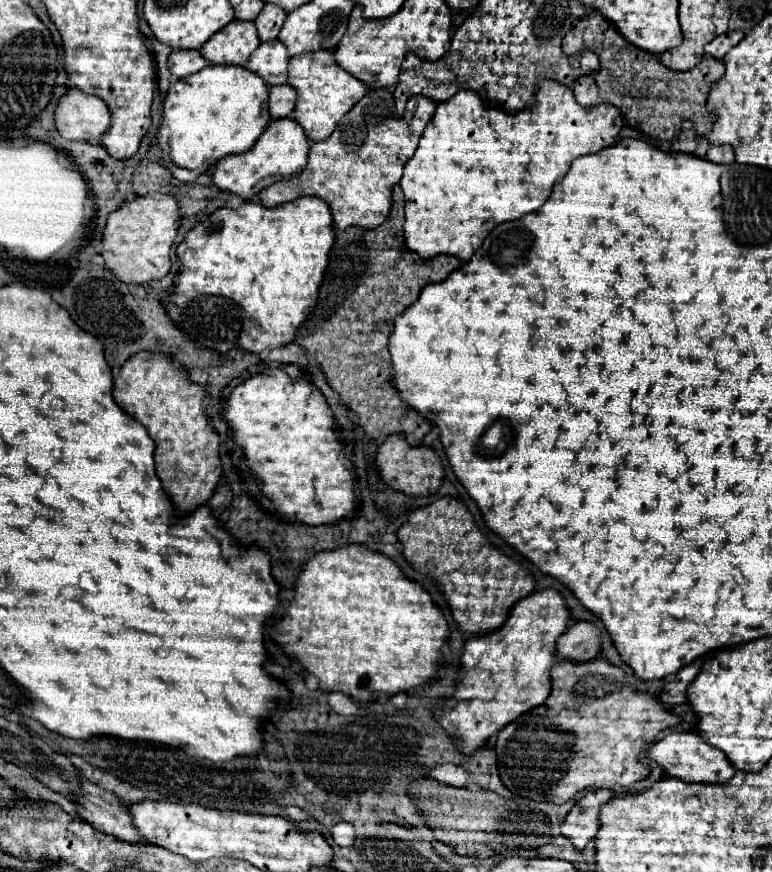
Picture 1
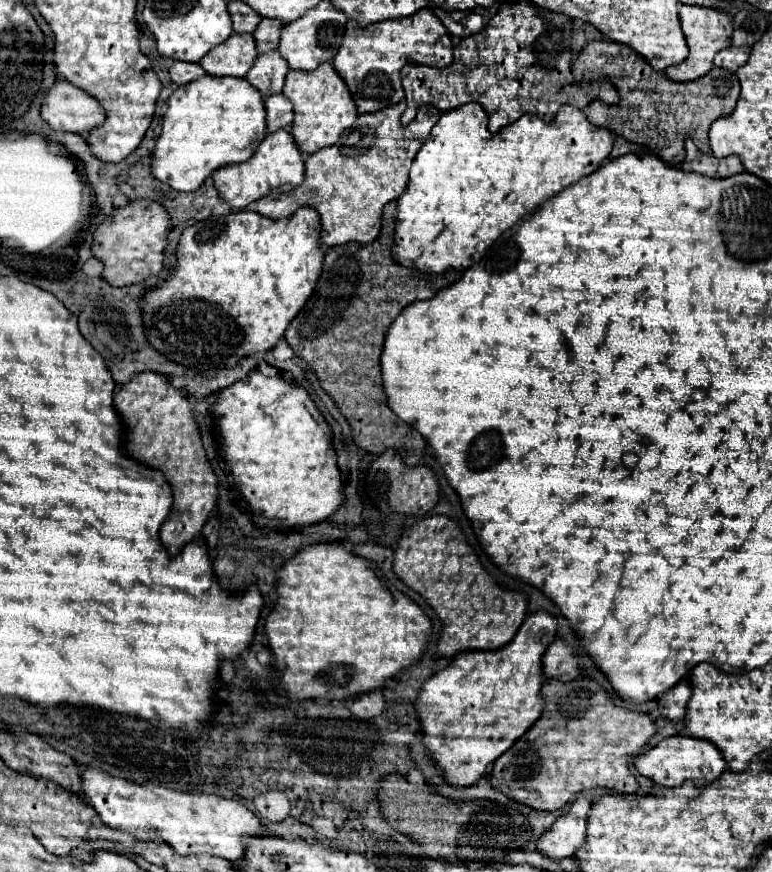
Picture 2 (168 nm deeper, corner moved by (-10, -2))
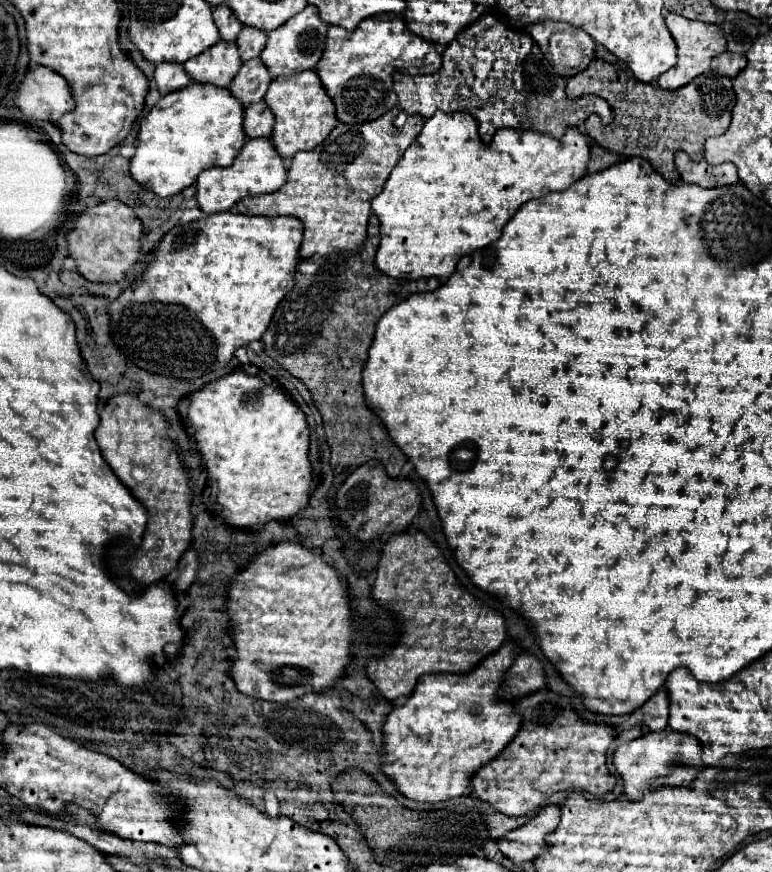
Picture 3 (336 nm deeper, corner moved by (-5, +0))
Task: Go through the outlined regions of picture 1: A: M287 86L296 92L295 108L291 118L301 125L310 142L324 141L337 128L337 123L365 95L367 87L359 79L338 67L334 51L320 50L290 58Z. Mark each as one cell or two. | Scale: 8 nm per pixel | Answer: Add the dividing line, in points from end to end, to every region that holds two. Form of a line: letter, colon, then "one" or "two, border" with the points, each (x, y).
A: one

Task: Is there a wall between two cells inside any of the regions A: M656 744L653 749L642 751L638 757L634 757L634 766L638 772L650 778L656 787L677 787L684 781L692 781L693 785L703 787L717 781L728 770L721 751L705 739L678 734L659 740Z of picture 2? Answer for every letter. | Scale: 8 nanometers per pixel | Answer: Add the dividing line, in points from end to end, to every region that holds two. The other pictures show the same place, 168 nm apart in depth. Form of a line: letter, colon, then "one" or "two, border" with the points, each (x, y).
A: one

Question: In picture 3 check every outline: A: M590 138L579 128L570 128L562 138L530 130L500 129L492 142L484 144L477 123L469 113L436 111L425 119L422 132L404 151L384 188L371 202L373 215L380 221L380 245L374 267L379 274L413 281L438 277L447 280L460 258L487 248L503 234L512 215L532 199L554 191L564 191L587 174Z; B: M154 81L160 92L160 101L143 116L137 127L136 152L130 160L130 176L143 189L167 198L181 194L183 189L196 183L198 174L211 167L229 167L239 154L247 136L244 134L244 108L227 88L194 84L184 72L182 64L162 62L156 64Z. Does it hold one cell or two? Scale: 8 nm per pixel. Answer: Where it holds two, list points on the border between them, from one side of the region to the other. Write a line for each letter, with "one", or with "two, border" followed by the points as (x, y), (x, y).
A: one
B: two, border (191, 82), (183, 88), (173, 90), (162, 96)

